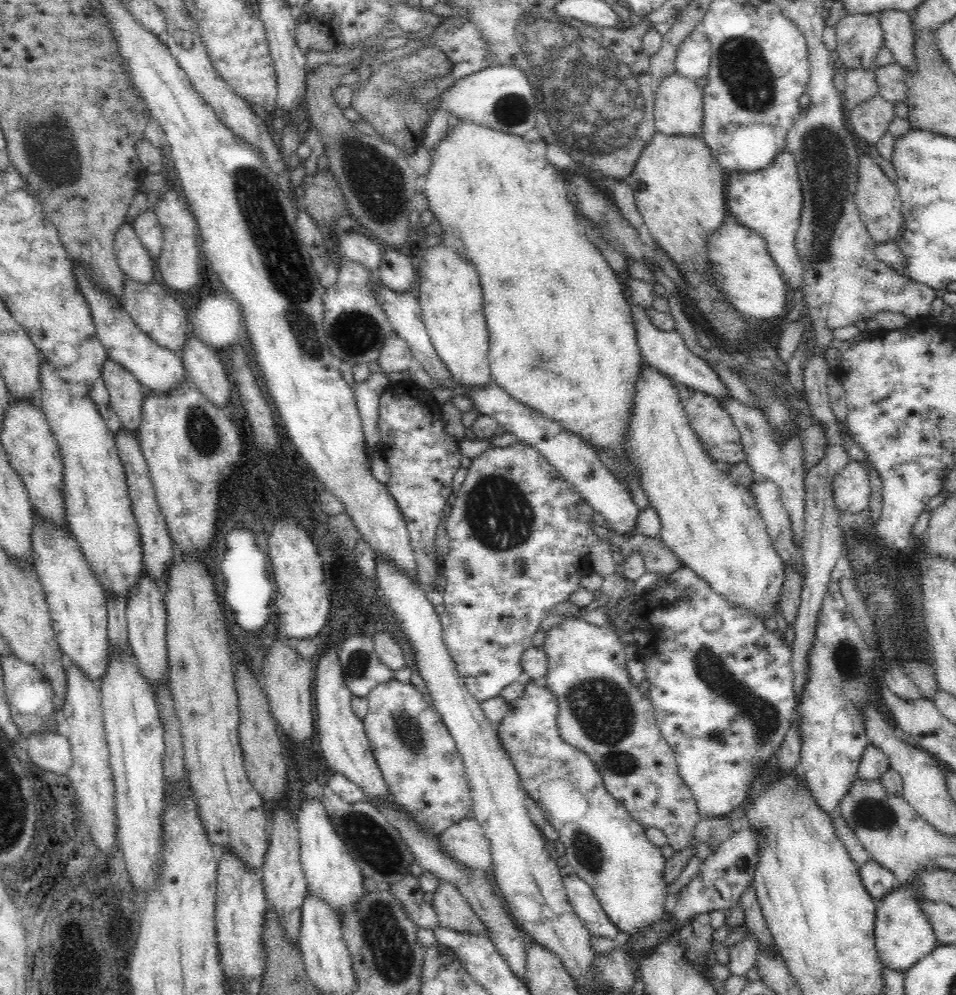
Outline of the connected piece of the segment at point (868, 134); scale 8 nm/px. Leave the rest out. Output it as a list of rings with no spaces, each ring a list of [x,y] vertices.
[[[879,94],[866,102],[849,106],[848,118],[852,124],[850,131],[869,144],[876,144],[895,117],[894,104]]]

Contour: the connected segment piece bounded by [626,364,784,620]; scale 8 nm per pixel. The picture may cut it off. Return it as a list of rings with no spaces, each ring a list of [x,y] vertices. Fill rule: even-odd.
[[[645,364],[641,371],[640,378],[636,380],[636,400],[634,400],[634,406],[632,406],[632,420],[628,422],[628,457],[634,461],[636,471],[638,471],[638,477],[640,477],[640,487],[644,490],[648,501],[650,501],[650,508],[657,511],[661,529],[659,532],[661,542],[666,545],[677,556],[677,559],[682,562],[684,566],[688,566],[692,569],[700,578],[703,578],[715,590],[718,594],[722,595],[722,598],[726,602],[730,602],[732,606],[745,610],[750,614],[755,614],[758,618],[766,620],[768,616],[774,614],[776,616],[776,606],[780,602],[780,594],[782,594],[782,584],[784,584],[784,561],[782,557],[774,549],[772,541],[766,532],[766,525],[764,519],[760,516],[760,511],[756,507],[756,502],[753,496],[750,496],[747,487],[736,484],[728,474],[724,473],[718,468],[718,462],[716,462],[702,446],[696,433],[689,425],[684,407],[679,399],[678,391],[673,385],[673,381],[670,377],[666,377],[660,374],[659,371],[652,371],[652,367],[648,367]]]

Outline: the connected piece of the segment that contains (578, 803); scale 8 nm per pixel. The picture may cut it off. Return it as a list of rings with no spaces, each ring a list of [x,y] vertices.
[[[527,679],[523,694],[509,702],[508,713],[497,726],[498,737],[516,766],[519,780],[522,781],[520,786],[539,805],[548,823],[560,835],[559,841],[564,844],[568,865],[592,887],[610,921],[616,925],[618,932],[626,933],[627,940],[632,942],[642,936],[648,925],[661,921],[671,911],[665,902],[667,882],[663,879],[663,870],[666,858],[660,847],[648,841],[645,826],[634,820],[627,808],[612,798],[590,757],[560,738],[556,726],[558,710],[556,697],[548,687],[538,686]]]

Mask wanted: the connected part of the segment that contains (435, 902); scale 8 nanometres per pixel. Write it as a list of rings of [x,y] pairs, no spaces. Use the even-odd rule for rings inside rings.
[[[439,879],[439,887],[433,893],[431,905],[436,911],[440,925],[474,935],[484,932],[482,921],[474,915],[468,901],[452,883]]]

